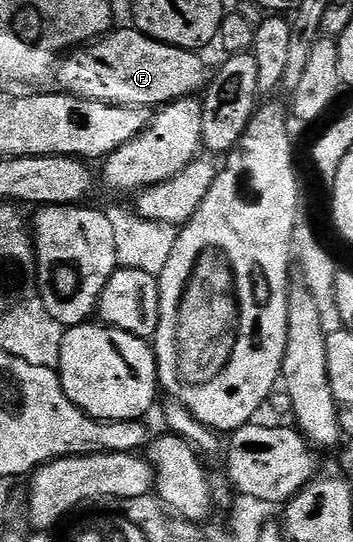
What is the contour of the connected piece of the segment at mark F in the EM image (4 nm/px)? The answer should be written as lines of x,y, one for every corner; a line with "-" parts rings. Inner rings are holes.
118,27
62,55
55,64
60,91
104,104
149,108
196,97
208,85
211,76
208,71
205,73
204,55
152,40
136,27
128,27

